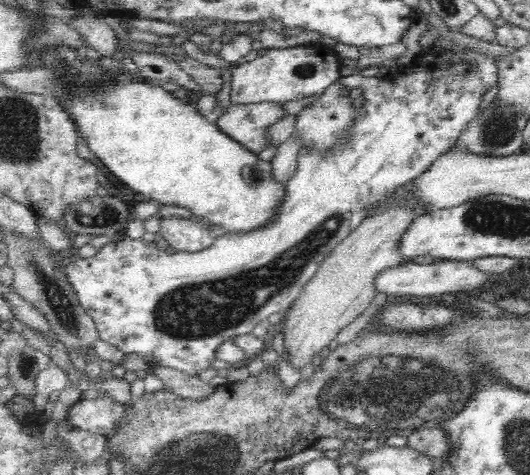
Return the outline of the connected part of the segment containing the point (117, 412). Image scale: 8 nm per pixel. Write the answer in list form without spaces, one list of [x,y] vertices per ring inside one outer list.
[[[108,397],[84,398],[69,408],[66,419],[74,427],[106,436],[114,432],[126,412],[126,406]]]

